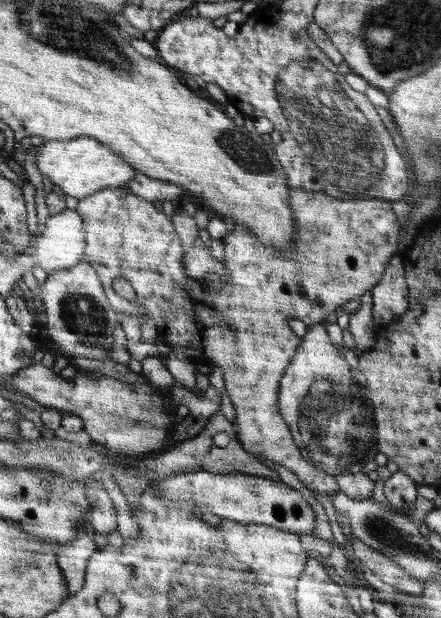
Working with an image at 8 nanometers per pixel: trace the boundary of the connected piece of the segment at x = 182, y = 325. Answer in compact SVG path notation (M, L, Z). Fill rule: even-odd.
M125 185L103 189L79 199L76 210L85 225L84 260L97 270L114 311L140 320L142 306L155 321L159 336L157 343L164 351L183 352L196 364L222 370L225 392L235 408L236 425L233 428L241 446L257 459L257 456L264 456L290 469L311 491L333 497L340 490L336 478L317 469L302 456L301 449L294 443L289 426L281 418L277 408L280 380L297 354L299 342L302 342L287 326L285 314L308 325L325 323L331 312L339 311L351 299L359 299L381 280L387 263L398 250L401 230L392 204L385 200L339 200L325 192L291 189L290 207L291 212L294 212L296 230L288 252L274 252L269 246L261 244L258 237L244 226L235 226L235 230L224 236L222 242L225 246L225 258L222 263L229 270L231 279L222 280L225 285L214 294L211 294L202 280L185 276L185 270L181 266L182 240L179 240L169 218L164 212L155 210L153 203L137 196ZM117 278L123 278L131 284L137 295L135 302L124 299L113 291L111 284ZM191 320L195 322L195 326L205 328L189 328Z

